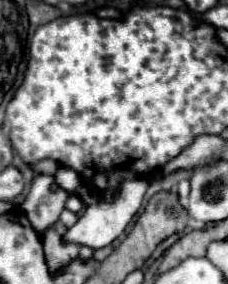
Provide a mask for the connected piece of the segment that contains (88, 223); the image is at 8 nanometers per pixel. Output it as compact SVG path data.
M127 180L127 182L123 182L117 188L119 198L115 202L97 200L95 204L87 206L85 212L79 216L79 220L71 228L67 228L63 232L63 242L71 242L71 244L79 244L79 246L89 246L91 250L99 250L99 248L109 246L127 228L127 224L131 222L131 218L139 210L139 206L143 202L143 196L145 196L145 190L147 190L147 182L145 180Z

